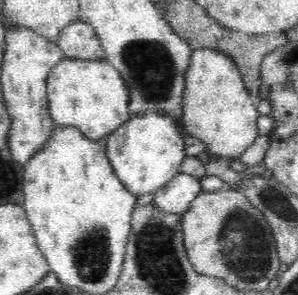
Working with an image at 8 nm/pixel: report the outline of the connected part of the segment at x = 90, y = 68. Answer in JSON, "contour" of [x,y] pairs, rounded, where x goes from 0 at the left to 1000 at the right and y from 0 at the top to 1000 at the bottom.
{"contour":[[[205,200],[168,237],[154,322],[181,424],[248,427],[295,471],[349,468],[440,400],[423,271],[356,200]]]}

